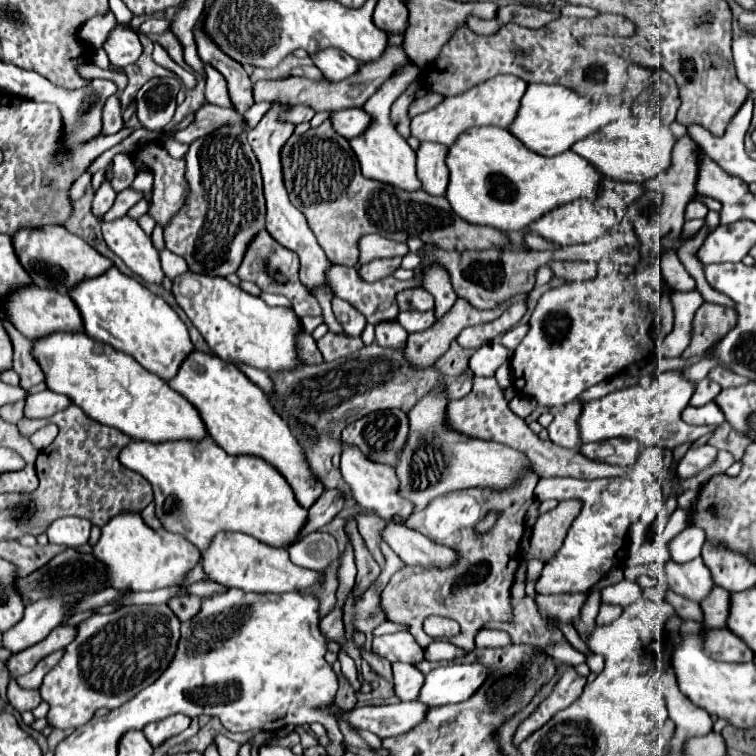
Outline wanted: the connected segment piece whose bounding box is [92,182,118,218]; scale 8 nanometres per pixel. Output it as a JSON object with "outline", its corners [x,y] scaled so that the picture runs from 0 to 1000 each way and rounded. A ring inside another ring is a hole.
{"outline":[[[138,241],[135,246],[132,246],[132,251],[127,254],[127,259],[124,259],[124,270],[122,270],[122,280],[130,286],[130,288],[135,288],[135,283],[140,283],[146,275],[148,275],[148,270],[151,270],[151,265],[153,265],[153,251],[146,246],[146,241]]]}

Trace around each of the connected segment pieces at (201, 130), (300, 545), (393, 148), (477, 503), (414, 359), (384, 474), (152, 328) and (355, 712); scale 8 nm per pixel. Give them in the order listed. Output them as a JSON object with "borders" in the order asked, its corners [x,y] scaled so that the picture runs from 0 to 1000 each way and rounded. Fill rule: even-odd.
{"borders":[[[[270,138],[262,148],[259,148],[259,159],[246,169],[246,172],[238,172],[230,183],[235,188],[243,188],[243,190],[254,190],[259,183],[267,183],[299,164],[315,164],[317,169],[325,169],[328,172],[328,164],[325,159],[307,143],[291,143],[291,140],[283,140],[283,138]]],[[[410,704],[399,714],[381,722],[384,741],[399,751],[431,754],[442,741],[447,741],[447,717],[434,704]]],[[[537,87],[526,98],[516,101],[516,106],[511,106],[511,111],[505,111],[505,116],[479,140],[495,156],[492,167],[479,180],[463,185],[463,193],[471,201],[479,230],[484,235],[492,235],[492,238],[500,238],[500,241],[508,241],[508,243],[519,243],[524,249],[534,249],[537,254],[558,251],[558,241],[553,238],[553,230],[550,230],[550,201],[521,172],[521,167],[516,161],[516,140],[534,122],[537,111],[542,111],[553,98],[556,98],[553,87]]],[[[696,624],[690,635],[683,635],[675,646],[653,651],[651,646],[619,646],[574,659],[561,675],[548,677],[537,696],[558,704],[579,720],[595,722],[611,733],[608,743],[593,754],[566,754],[556,749],[537,749],[519,762],[505,783],[505,804],[513,820],[542,828],[542,839],[563,857],[571,844],[561,836],[558,823],[566,815],[593,815],[608,823],[608,839],[595,849],[624,860],[630,836],[646,823],[675,820],[675,778],[680,770],[680,754],[688,743],[688,712],[693,706],[693,680],[706,667],[706,646],[712,630]],[[643,677],[659,677],[659,693],[643,704],[643,709],[627,709],[627,693],[643,683]]],[[[687,389],[680,392],[680,394],[675,394],[672,399],[667,399],[659,405],[659,407],[651,410],[630,410],[627,405],[622,405],[622,399],[619,397],[611,397],[611,394],[606,394],[603,399],[601,399],[601,407],[595,407],[595,413],[590,413],[590,418],[585,418],[582,423],[577,423],[566,437],[558,437],[558,439],[548,439],[548,442],[542,442],[540,444],[540,450],[537,450],[537,474],[548,481],[548,484],[553,484],[553,487],[563,487],[563,484],[571,484],[590,463],[593,463],[593,458],[595,458],[595,452],[598,450],[603,450],[603,444],[616,434],[616,431],[630,431],[630,429],[638,429],[638,426],[648,426],[648,423],[653,423],[653,421],[659,421],[679,401],[692,397],[694,398],[698,393],[698,389]]],[[[452,587],[452,598],[450,598],[450,624],[452,624],[455,635],[463,643],[468,661],[476,669],[484,669],[484,672],[497,675],[505,685],[529,683],[529,685],[537,688],[545,680],[545,667],[524,653],[526,651],[526,632],[521,627],[521,619],[516,619],[511,614],[495,614],[489,606],[484,606],[476,598],[476,593],[468,593],[468,587]]],[[[153,352],[130,368],[106,373],[93,392],[106,407],[111,439],[119,447],[172,468],[193,489],[217,503],[230,500],[235,495],[235,484],[241,484],[241,476],[257,466],[249,434],[235,415],[212,392],[201,389],[180,368],[161,362]]],[[[524,929],[513,934],[479,934],[466,937],[463,942],[437,931],[434,942],[442,944],[444,952],[458,952],[468,963],[481,963],[495,968],[500,976],[526,974],[540,968],[545,960],[561,952],[566,934],[558,929]]]]}

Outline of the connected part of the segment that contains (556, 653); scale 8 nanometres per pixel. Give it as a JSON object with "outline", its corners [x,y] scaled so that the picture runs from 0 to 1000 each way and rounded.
{"outline":[[[749,849],[749,852],[733,852],[733,854],[717,857],[717,860],[722,860],[722,865],[730,868],[733,873],[738,873],[738,876],[749,876],[749,878],[754,878],[754,881],[775,878],[775,868],[767,865],[765,860],[759,860],[751,849]]]}

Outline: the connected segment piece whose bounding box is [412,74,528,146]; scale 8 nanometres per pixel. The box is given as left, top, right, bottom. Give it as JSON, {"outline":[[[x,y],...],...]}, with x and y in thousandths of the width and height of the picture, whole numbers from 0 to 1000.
{"outline":[[[669,98],[653,101],[651,106],[643,106],[608,127],[595,127],[587,135],[582,135],[577,143],[548,153],[545,177],[553,185],[569,185],[569,188],[582,188],[582,190],[595,193],[595,190],[601,190],[601,185],[606,185],[606,180],[611,175],[616,175],[619,169],[627,169],[627,167],[672,169],[672,164],[677,164],[680,153],[685,151],[688,132],[690,132],[696,116],[698,116],[698,111],[693,106],[688,106],[685,101],[669,101]]]}

